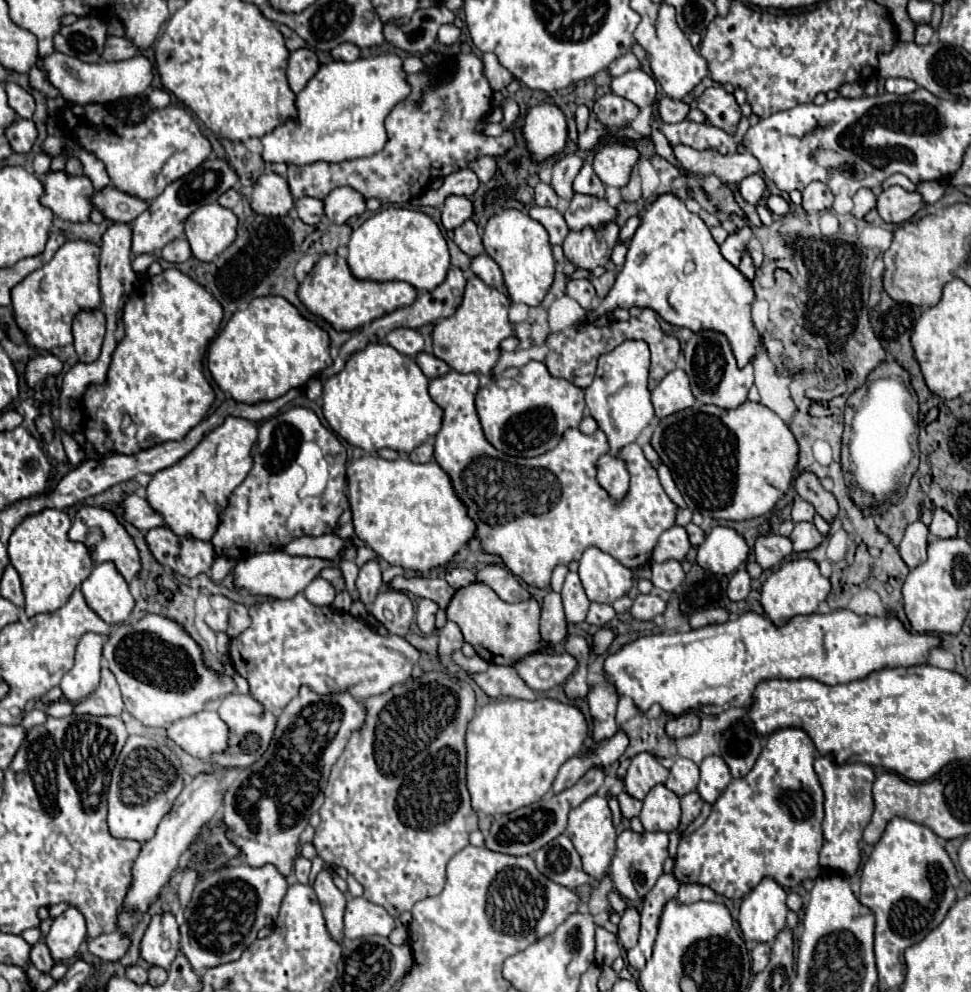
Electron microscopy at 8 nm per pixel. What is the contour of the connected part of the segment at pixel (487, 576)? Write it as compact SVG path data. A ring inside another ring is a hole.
M485 565L483 569L477 571L477 581L489 585L507 603L519 603L531 599L531 593L503 565Z

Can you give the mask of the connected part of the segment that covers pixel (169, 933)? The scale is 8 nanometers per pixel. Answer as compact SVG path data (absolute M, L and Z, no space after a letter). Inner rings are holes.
M173 913L155 915L141 939L141 959L147 965L169 969L179 951L179 925Z

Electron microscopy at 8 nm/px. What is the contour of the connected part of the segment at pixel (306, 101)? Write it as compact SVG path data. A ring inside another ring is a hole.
M385 53L377 57L365 57L357 61L331 61L319 67L315 77L307 83L307 87L297 95L295 107L297 117L287 119L283 125L273 129L271 133L261 137L263 143L263 159L267 163L293 163L293 165L309 165L317 161L341 163L355 157L369 157L383 149L387 141L385 119L393 111L397 103L409 97L411 85L407 81L407 73L403 69L403 59L395 53Z

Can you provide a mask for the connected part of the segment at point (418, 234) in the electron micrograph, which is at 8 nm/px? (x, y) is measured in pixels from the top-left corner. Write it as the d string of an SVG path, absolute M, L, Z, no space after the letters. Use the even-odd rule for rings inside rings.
M389 207L357 227L349 241L347 255L353 277L367 281L405 281L417 291L433 291L449 271L447 241L437 223L419 211Z

